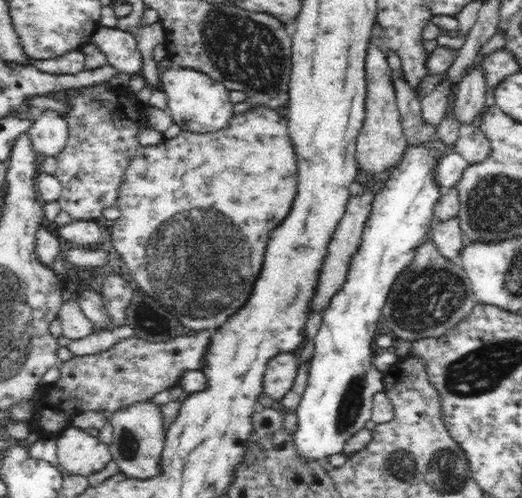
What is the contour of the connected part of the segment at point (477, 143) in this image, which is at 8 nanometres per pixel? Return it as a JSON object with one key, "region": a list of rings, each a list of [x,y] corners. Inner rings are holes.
{"region":[[[462,124],[453,150],[472,165],[484,161],[490,155],[490,142],[479,126]]]}

